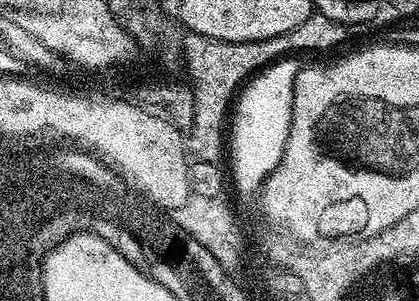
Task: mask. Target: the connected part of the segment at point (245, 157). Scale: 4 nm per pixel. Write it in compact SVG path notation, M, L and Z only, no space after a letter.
M283 57L271 63L270 66L262 68L236 96L236 102L232 107L232 118L228 123L228 163L229 159L231 163L230 171L228 169L228 179L233 190L235 187L242 195L250 195L253 191L254 194L261 192L263 183L280 165L284 157L284 149L288 145L288 137L292 129L294 86L300 70L300 63L296 60L297 58L294 57Z

